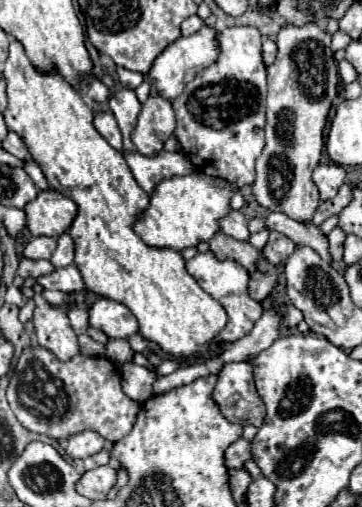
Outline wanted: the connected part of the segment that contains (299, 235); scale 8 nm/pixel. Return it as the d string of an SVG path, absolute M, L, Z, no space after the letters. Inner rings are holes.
M268 212L266 214L266 228L286 234L294 244L304 244L304 246L314 248L322 256L322 260L336 266L336 262L332 260L332 254L328 250L328 236L322 234L320 228L314 226L312 222L296 222L292 218L288 218L286 214Z

